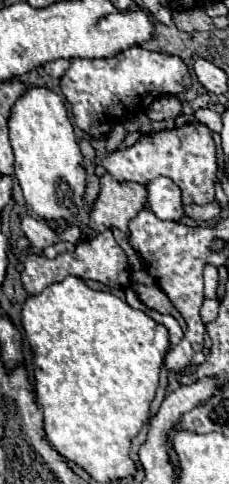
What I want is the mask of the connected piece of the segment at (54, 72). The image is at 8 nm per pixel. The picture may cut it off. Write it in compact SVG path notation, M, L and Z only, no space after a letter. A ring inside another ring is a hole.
M54 60L54 62L46 64L46 66L44 66L44 70L46 70L50 76L60 78L60 76L68 70L68 66L70 66L70 62L68 62L68 60Z

